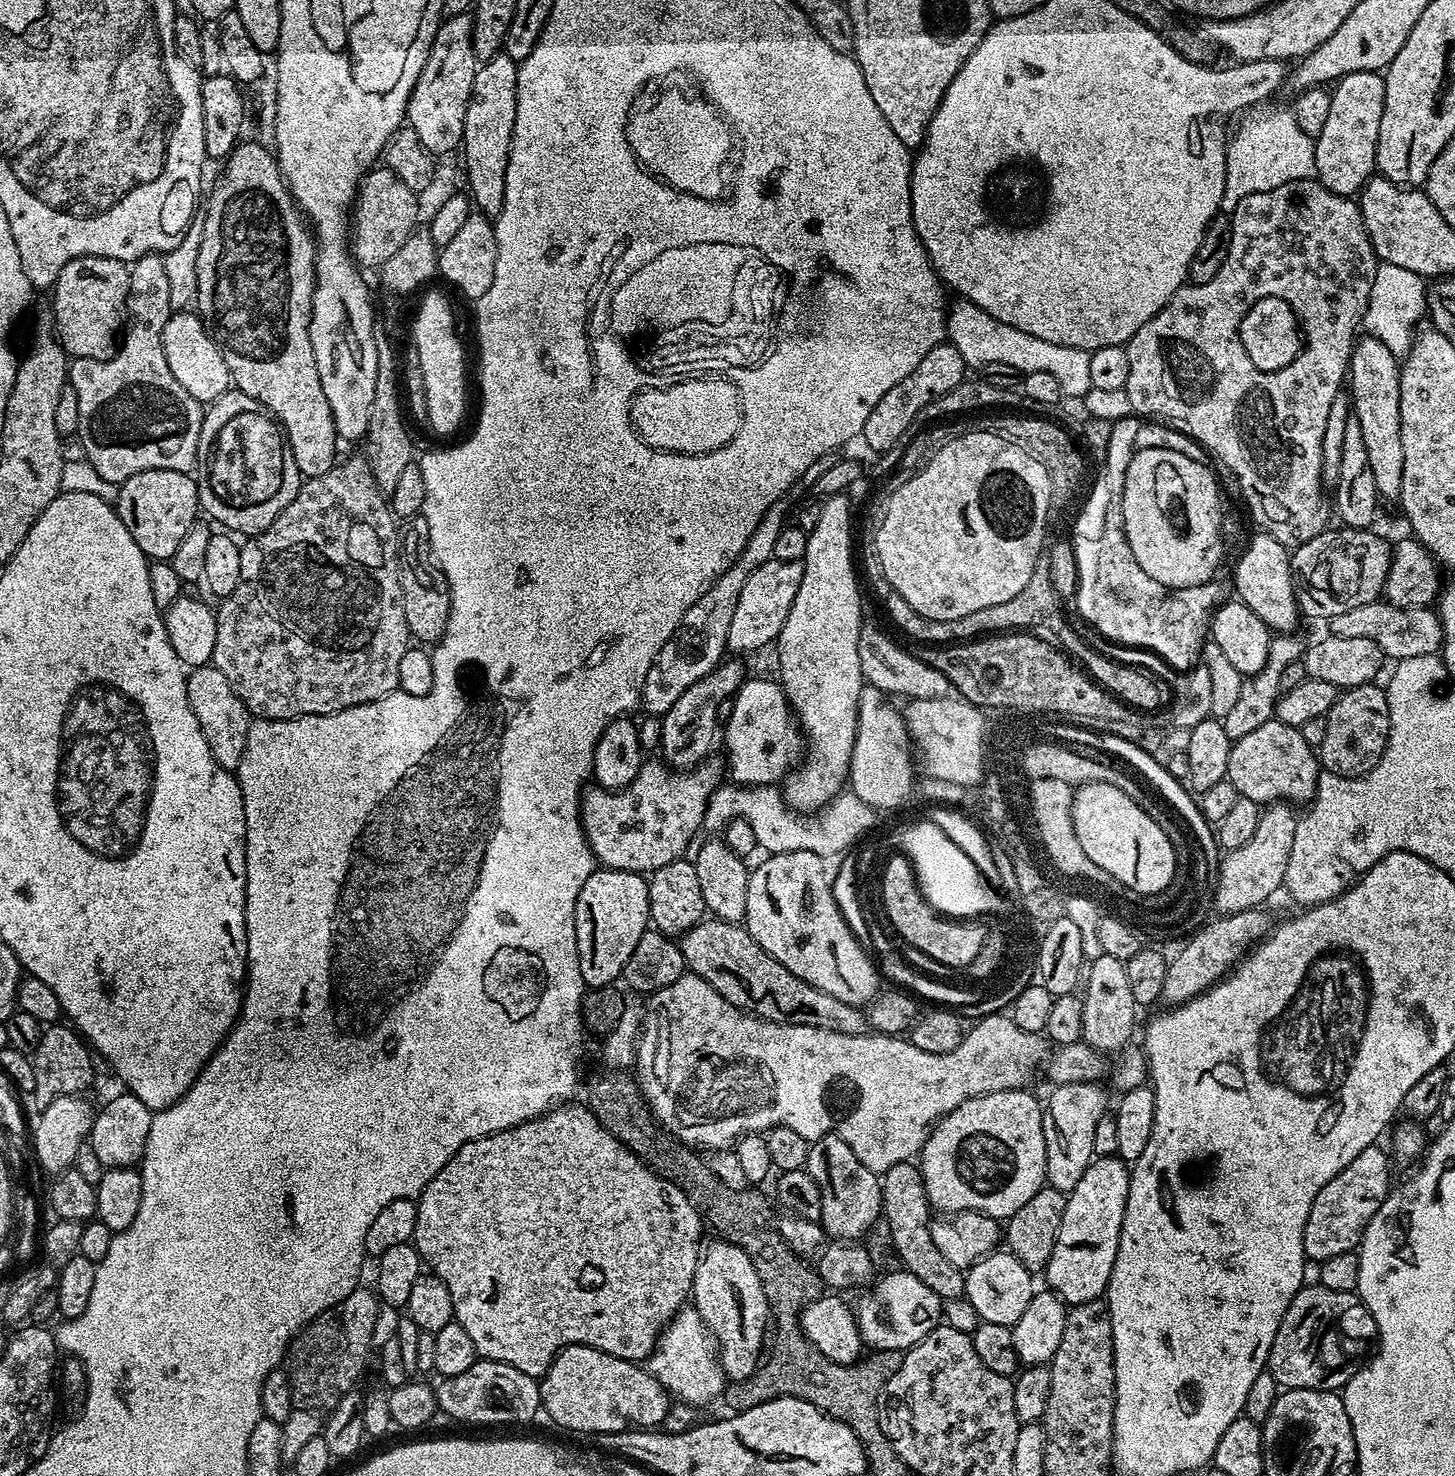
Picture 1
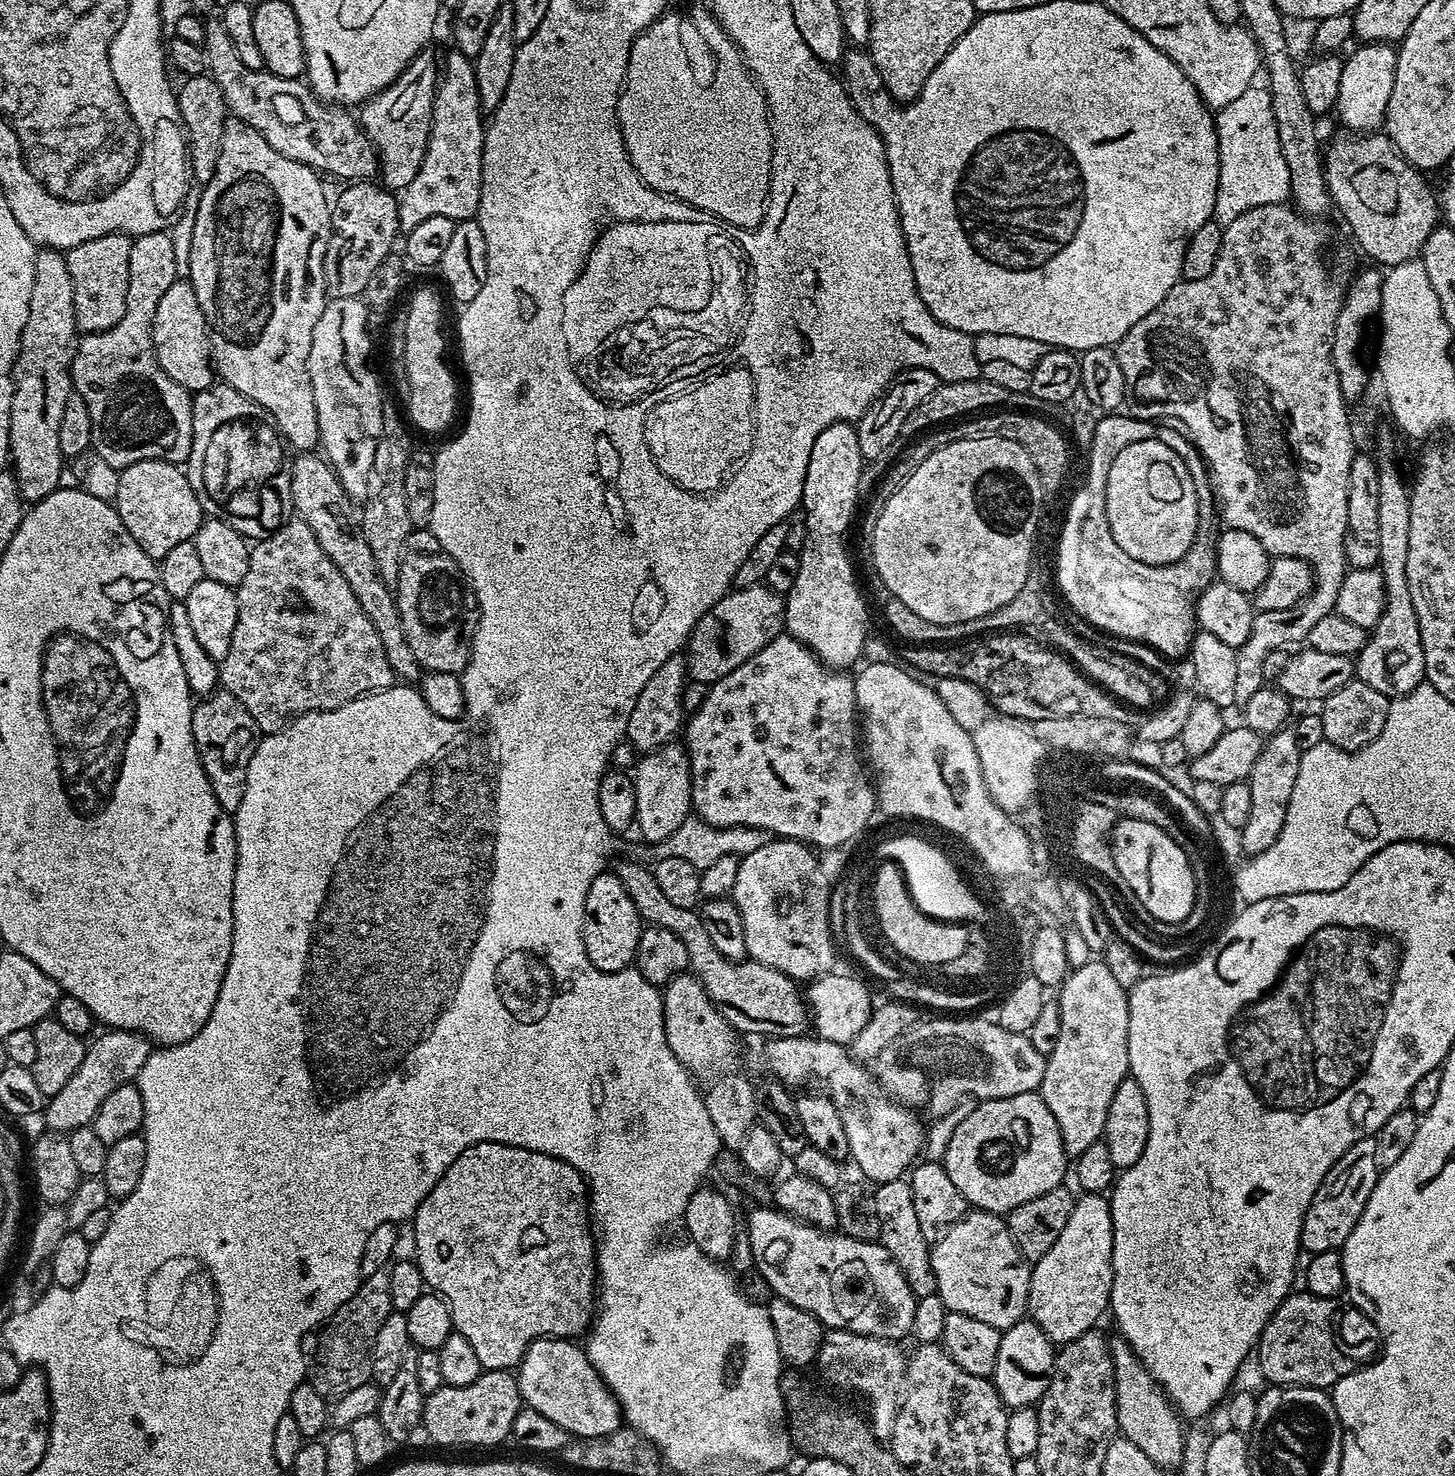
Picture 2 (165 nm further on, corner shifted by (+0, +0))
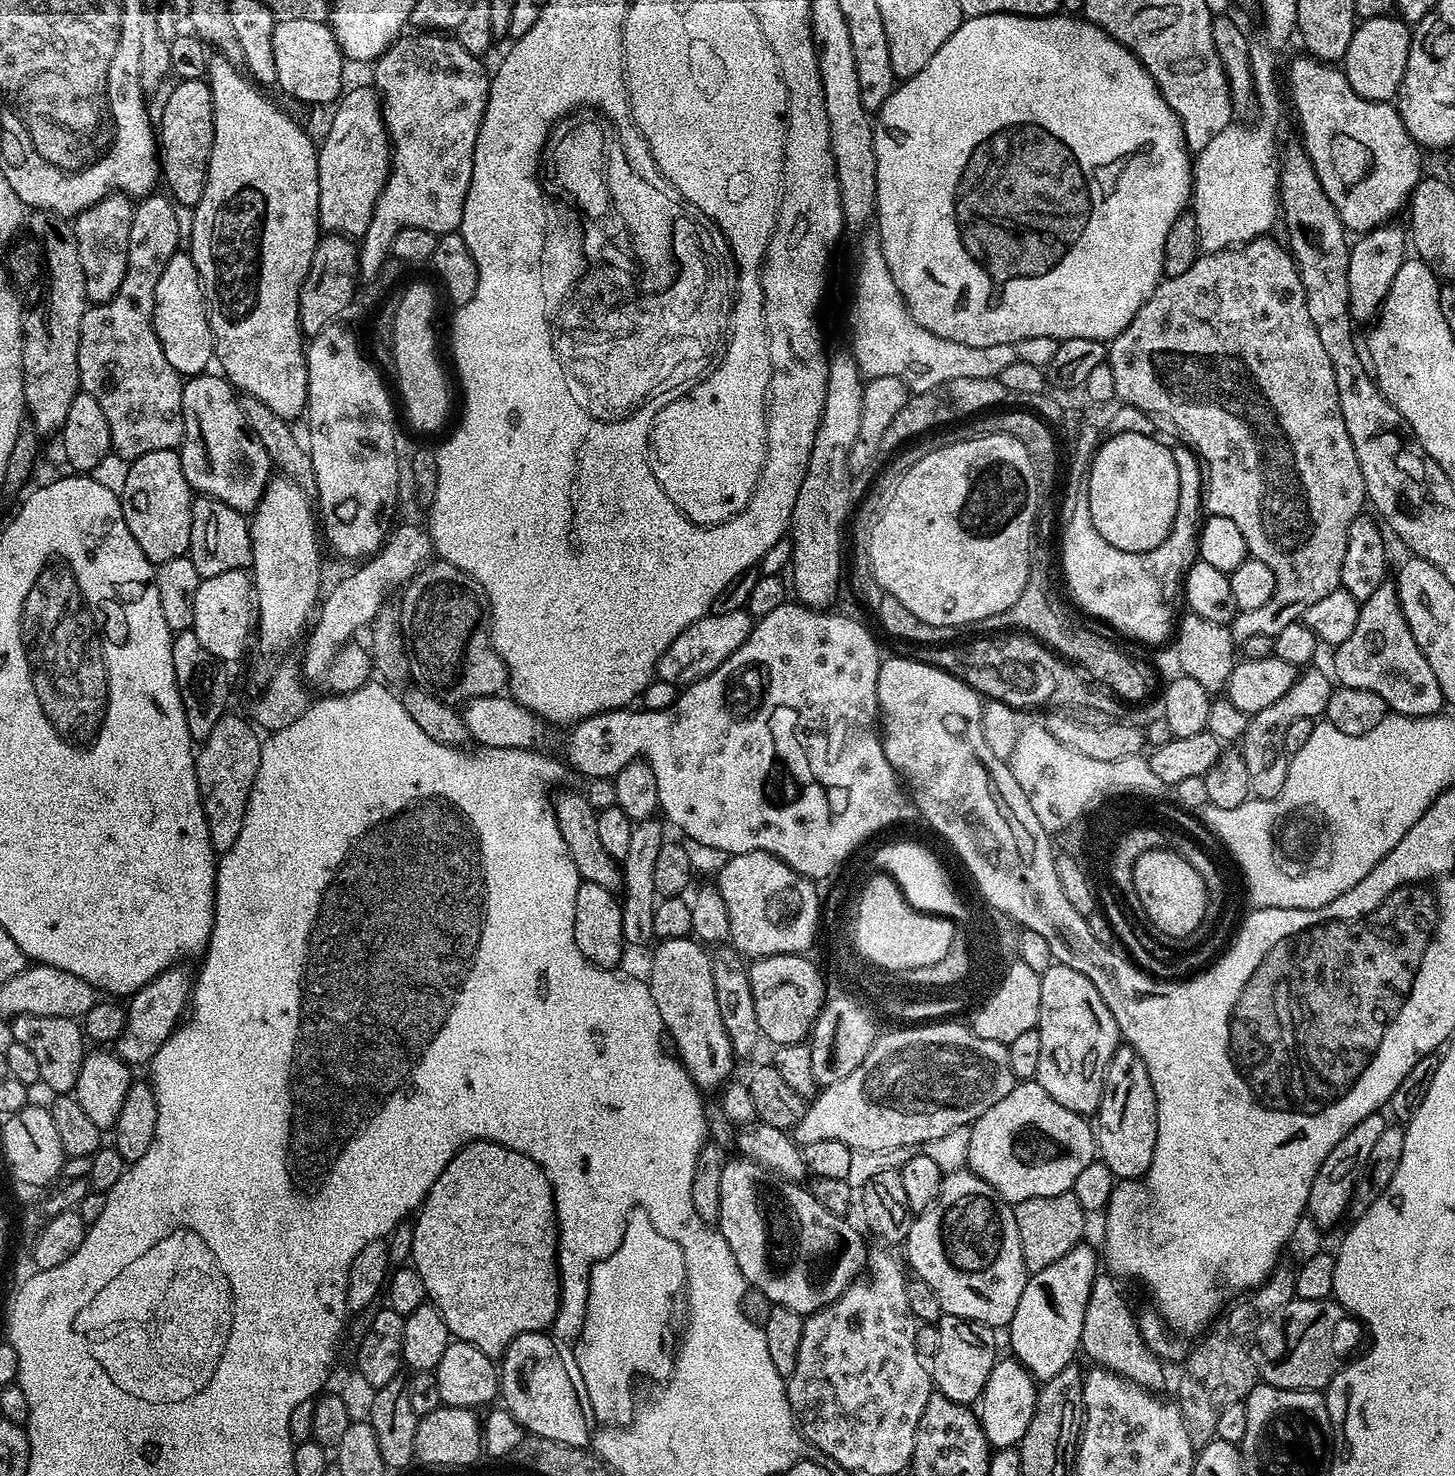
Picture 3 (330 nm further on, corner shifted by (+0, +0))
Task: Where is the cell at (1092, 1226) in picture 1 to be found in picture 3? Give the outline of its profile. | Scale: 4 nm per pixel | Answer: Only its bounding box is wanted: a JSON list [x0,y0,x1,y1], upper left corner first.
[1006,1243,1098,1381]

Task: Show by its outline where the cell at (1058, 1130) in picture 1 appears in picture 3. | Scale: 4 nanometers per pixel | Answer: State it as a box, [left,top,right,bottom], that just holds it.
[1035,962,1122,1114]

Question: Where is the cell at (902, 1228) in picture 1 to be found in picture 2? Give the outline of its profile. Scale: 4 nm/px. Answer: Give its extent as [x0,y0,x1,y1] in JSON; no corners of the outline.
[872,1178,936,1298]

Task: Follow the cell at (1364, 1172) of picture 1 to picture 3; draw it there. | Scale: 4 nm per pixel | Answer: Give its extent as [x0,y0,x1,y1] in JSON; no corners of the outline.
[1307,1112,1390,1228]

